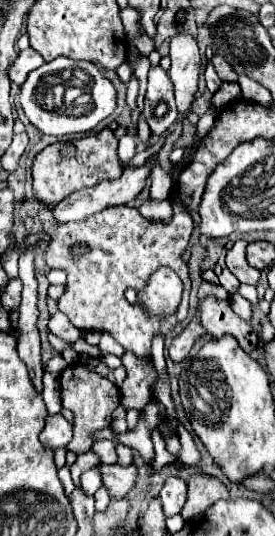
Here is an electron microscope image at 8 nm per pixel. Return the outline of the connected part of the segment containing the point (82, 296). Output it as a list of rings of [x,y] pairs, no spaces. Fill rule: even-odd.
[[[117,205],[101,213],[95,213],[83,221],[57,223],[51,209],[39,211],[43,233],[49,233],[51,241],[45,249],[45,263],[55,269],[67,271],[67,291],[59,299],[59,311],[69,317],[75,327],[109,331],[127,351],[147,357],[151,353],[151,341],[155,333],[167,335],[177,323],[187,317],[191,281],[183,253],[189,245],[193,231],[191,215],[185,207],[173,207],[173,219],[167,225],[147,221],[135,207]],[[159,267],[171,267],[183,281],[183,299],[173,315],[149,317],[149,313],[136,304],[125,301],[123,291],[133,287],[142,290],[151,273]]]

